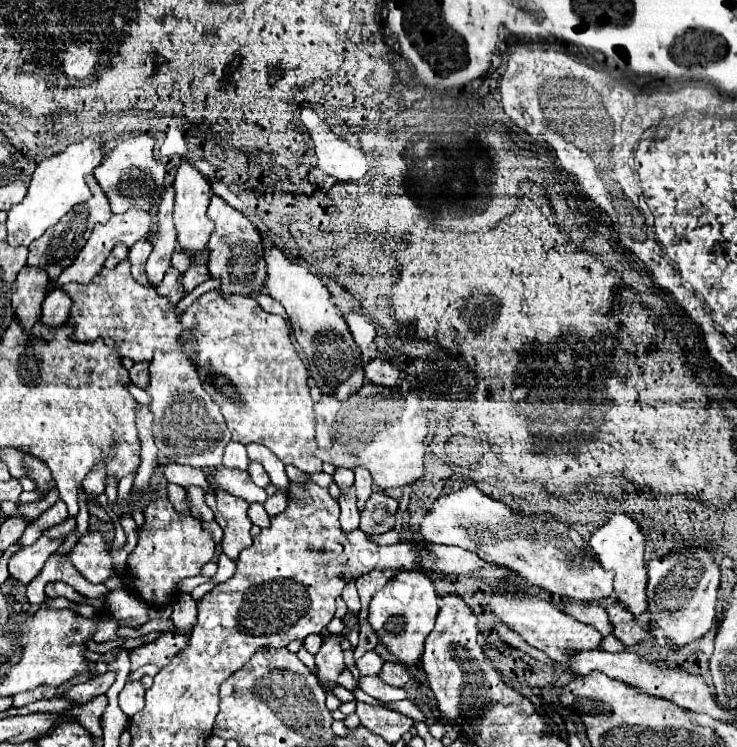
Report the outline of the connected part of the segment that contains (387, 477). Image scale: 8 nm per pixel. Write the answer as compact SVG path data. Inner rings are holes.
M365 382L363 388L341 406L331 436L333 446L329 450L317 450L317 456L337 468L367 468L379 490L403 488L423 474L423 456L427 452L427 410L415 392L401 398L393 396L391 390L389 396L387 388L383 390Z

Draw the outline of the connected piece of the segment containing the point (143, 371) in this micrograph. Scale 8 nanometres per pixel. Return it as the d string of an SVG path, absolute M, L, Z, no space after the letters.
M149 360L147 362L139 362L139 364L133 364L133 368L129 370L131 374L131 382L139 388L147 388L147 382L149 382Z

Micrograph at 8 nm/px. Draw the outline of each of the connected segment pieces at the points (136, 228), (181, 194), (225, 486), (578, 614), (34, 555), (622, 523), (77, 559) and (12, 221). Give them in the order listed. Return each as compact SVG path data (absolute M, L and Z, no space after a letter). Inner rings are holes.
M127 210L123 214L113 214L109 218L109 222L105 224L97 224L95 226L95 232L89 236L85 248L77 254L75 262L61 272L61 276L57 278L57 286L65 284L65 282L91 282L91 278L95 274L99 274L99 270L103 268L103 262L107 258L107 254L117 246L117 244L125 244L125 246L131 246L133 242L141 240L141 238L147 238L147 234L151 232L153 228L153 219L150 214L143 210Z
M183 162L175 174L175 182L173 182L173 188L175 188L175 212L173 212L173 218L175 218L175 230L177 230L177 244L183 252L189 252L189 254L201 254L205 248L207 248L207 242L209 242L209 236L215 228L215 224L207 218L207 206L209 206L209 200L213 196L213 190L211 190L211 184L187 162Z
M217 466L217 468L211 468L207 472L213 476L215 484L221 490L227 490L233 496L239 496L239 498L243 498L249 504L251 502L265 502L267 500L265 490L255 486L255 482L251 482L247 472L233 470L233 468L227 468L227 466Z
M563 602L563 604L559 604L559 606L561 606L563 612L575 616L577 620L583 620L585 624L595 626L603 636L611 634L611 624L609 624L607 612L605 612L605 608L601 608L599 604L583 604L583 602L581 602L581 604L579 604L579 602L571 604L571 602Z
M39 536L39 540L33 546L27 546L19 552L15 552L9 558L9 576L19 584L25 586L29 584L43 568L45 560L57 552L61 546L61 540L51 540L47 536Z
M613 514L613 518L595 530L591 536L591 548L595 552L595 558L599 558L599 564L603 570L615 572L615 596L617 602L627 608L635 618L639 618L647 608L645 598L645 586L647 586L647 566L643 564L643 548L645 548L645 534L641 528L625 514Z
M101 530L85 532L65 554L65 560L69 560L77 568L77 572L91 584L107 582L115 574L113 556Z
M67 148L61 154L45 158L33 172L29 190L7 216L7 242L13 246L29 246L47 228L55 226L73 206L88 201L92 194L85 184L85 176L91 174L101 160L101 148Z

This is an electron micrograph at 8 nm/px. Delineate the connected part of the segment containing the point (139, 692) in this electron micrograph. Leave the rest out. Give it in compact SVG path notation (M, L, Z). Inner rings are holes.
M129 680L125 684L125 688L121 690L119 706L129 718L131 718L131 714L137 714L139 710L143 710L143 706L145 706L143 694L145 694L145 686L141 680Z

